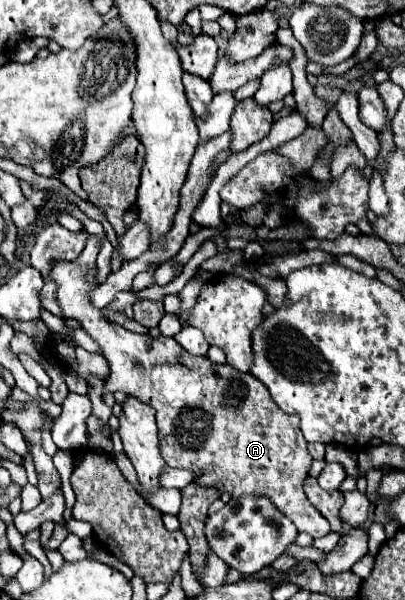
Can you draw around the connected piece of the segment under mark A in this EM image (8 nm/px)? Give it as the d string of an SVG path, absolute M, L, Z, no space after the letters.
M92 235L92 237L88 239L88 245L84 247L84 251L76 257L76 261L54 261L54 263L52 263L52 267L50 267L50 271L48 271L48 281L56 283L56 287L58 287L58 289L56 289L56 301L58 301L60 309L62 309L62 317L64 317L64 319L74 319L74 321L78 321L80 327L100 345L102 355L110 361L110 371L112 371L112 373L110 373L110 379L104 383L104 387L106 387L110 393L124 391L126 395L138 397L140 401L146 401L150 407L156 409L156 423L158 423L158 431L160 431L160 447L162 447L162 455L164 455L164 459L166 459L166 463L168 463L170 467L180 467L180 469L196 471L196 475L198 475L198 481L196 481L196 483L198 483L198 485L216 487L220 493L226 491L226 493L230 493L230 495L234 495L234 497L240 497L240 495L244 495L244 493L268 495L268 497L272 499L272 503L298 527L300 533L308 533L308 535L314 537L314 539L316 539L316 537L324 537L324 535L330 531L330 523L312 507L312 503L306 499L306 495L304 495L304 491L302 491L302 481L306 479L308 469L310 469L310 465L312 465L312 455L308 453L308 441L306 441L304 435L300 433L300 419L298 419L296 415L286 415L284 411L280 411L278 405L272 401L268 389L264 389L264 383L262 383L262 381L256 381L256 377L252 377L250 373L240 373L240 371L236 371L236 369L234 369L232 365L228 365L228 363L216 365L216 363L212 363L208 357L192 357L192 355L190 355L186 349L182 349L172 337L164 337L164 335L150 337L148 333L140 335L140 333L134 333L134 331L124 329L124 327L118 325L118 323L108 321L108 319L104 317L102 309L94 307L92 301L90 301L90 293L92 293L94 289L100 287L100 283L98 283L98 279L96 279L96 255L98 255L98 251L100 251L100 239L98 239L96 235Z

